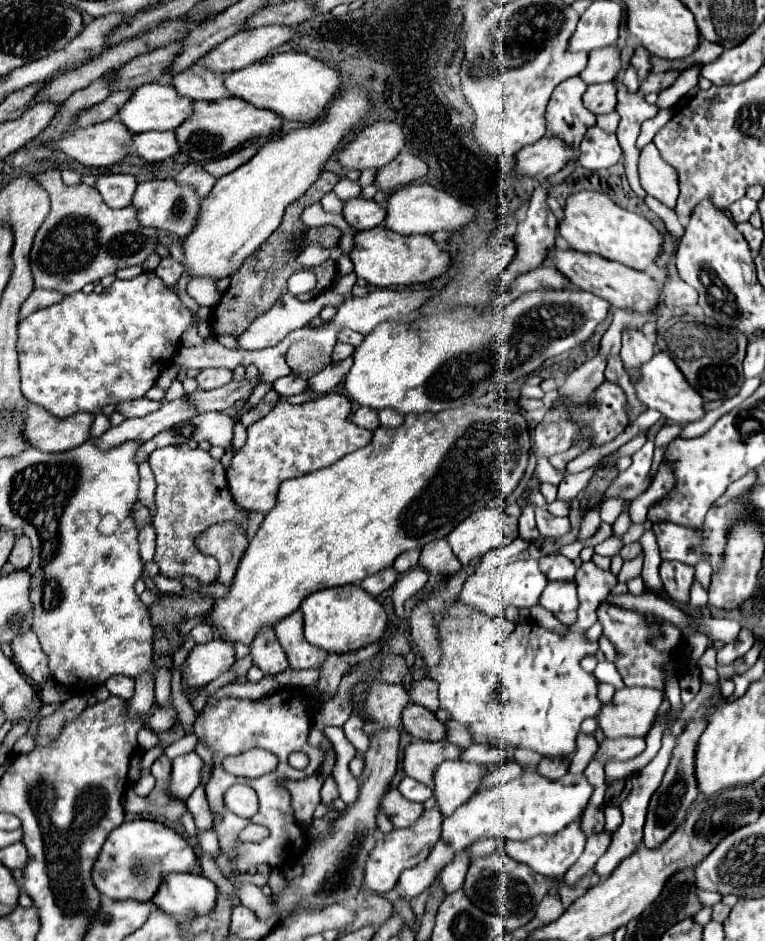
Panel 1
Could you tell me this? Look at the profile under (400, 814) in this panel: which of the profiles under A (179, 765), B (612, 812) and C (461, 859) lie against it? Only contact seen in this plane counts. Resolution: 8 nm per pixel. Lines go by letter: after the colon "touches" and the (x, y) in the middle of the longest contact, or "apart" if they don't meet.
A: apart
B: apart
C: apart

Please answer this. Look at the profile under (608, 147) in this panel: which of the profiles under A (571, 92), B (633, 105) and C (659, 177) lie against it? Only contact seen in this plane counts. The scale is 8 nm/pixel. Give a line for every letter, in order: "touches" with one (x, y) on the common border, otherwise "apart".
A: touches (584, 135)
B: touches (619, 146)
C: apart

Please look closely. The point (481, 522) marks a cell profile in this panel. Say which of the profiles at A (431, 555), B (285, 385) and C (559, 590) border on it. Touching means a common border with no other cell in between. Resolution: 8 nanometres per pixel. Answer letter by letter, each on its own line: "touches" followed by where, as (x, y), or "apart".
A: touches (453, 552)
B: apart
C: apart

